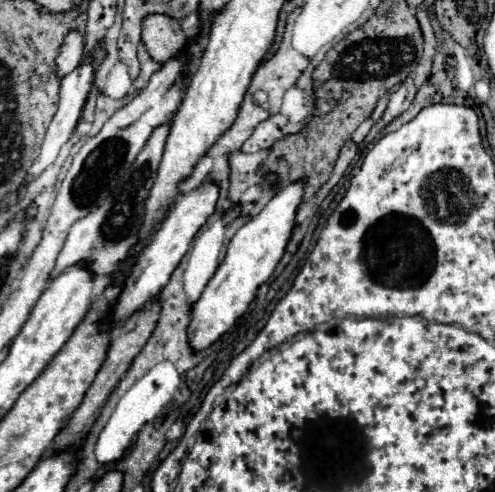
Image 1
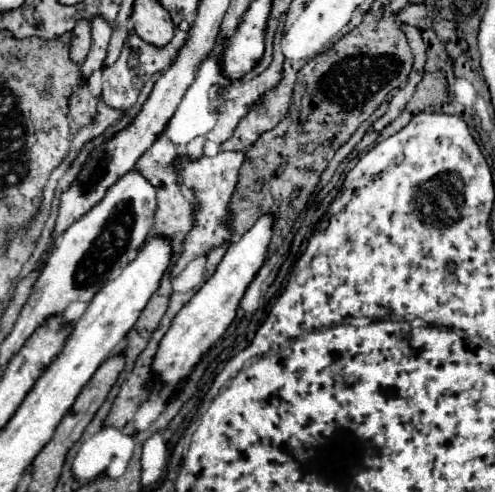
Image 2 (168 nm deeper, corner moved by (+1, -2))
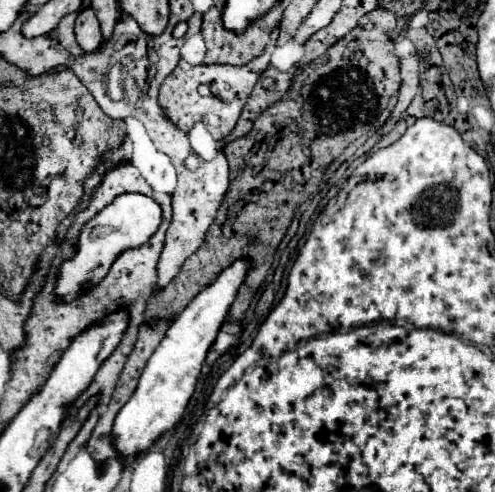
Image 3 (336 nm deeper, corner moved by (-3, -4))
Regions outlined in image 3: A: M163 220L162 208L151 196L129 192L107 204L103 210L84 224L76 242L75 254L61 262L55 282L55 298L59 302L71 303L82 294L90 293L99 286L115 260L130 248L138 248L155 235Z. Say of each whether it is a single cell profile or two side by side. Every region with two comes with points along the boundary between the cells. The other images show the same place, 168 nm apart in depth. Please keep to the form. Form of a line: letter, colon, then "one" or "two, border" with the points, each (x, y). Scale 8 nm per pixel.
A: one

